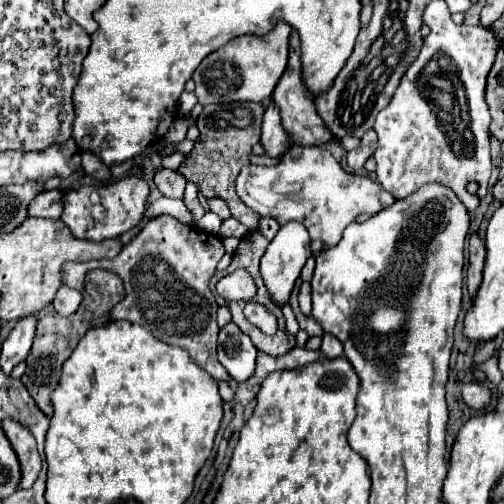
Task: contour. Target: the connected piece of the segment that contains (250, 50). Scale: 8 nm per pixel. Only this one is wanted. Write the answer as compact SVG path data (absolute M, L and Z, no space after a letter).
M283 21L277 27L263 35L241 35L231 39L227 45L219 47L211 55L207 55L197 71L193 73L195 95L201 105L207 103L229 103L229 101L263 101L271 97L279 77L287 67L287 49L289 49L289 33L291 27Z

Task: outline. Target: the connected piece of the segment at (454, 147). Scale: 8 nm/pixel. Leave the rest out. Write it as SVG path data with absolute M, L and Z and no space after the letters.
M431 1L423 13L423 23L431 27L431 33L423 39L423 47L419 51L419 57L407 67L407 71L403 73L401 77L401 83L397 87L397 91L393 93L391 97L391 103L377 115L377 121L375 121L375 133L379 137L379 147L377 151L373 153L375 161L377 161L377 181L395 197L395 199L405 199L409 197L413 191L417 191L421 185L425 183L431 183L431 181L437 181L445 187L451 187L455 189L455 193L461 197L461 201L465 203L465 207L469 211L475 211L479 207L479 195L477 191L481 187L487 185L489 177L491 177L491 145L489 145L489 125L491 125L491 115L489 115L489 105L485 101L485 87L487 87L487 73L495 61L495 53L497 53L497 39L493 35L491 29L483 29L481 25L455 25L451 21L451 13L445 5L445 1Z

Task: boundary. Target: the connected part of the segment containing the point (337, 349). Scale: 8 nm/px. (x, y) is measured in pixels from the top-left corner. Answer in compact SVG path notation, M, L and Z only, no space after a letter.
M323 333L321 351L323 351L323 355L327 359L335 359L335 357L341 357L343 355L343 345L341 345L341 341L337 341L337 337L333 337L329 333Z

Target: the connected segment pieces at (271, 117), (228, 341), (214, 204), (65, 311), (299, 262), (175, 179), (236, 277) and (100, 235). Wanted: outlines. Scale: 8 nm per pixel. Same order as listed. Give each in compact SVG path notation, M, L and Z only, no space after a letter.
M271 103L271 107L265 111L261 125L261 145L269 157L281 157L289 149L289 137L285 137L279 109L275 107L275 103Z
M227 323L219 331L217 353L219 353L221 365L237 383L247 381L253 375L259 351L253 345L251 337L243 333L235 323Z
M209 199L209 209L213 211L213 213L217 213L221 219L229 219L231 217L231 211L229 211L229 207L225 205L225 201L221 201L221 199Z
M63 285L63 287L57 291L55 299L53 299L53 309L55 309L55 313L61 315L61 317L69 317L71 313L77 311L79 303L81 303L81 293L79 293L77 289L71 289L71 287Z
M293 221L281 225L277 235L269 243L265 255L261 257L261 275L263 275L263 281L265 281L273 301L277 305L283 305L289 299L293 283L299 277L299 273L301 273L301 269L309 257L311 257L311 245L309 245L307 229L301 223L293 223Z
M157 169L153 181L165 197L183 199L183 191L185 191L187 181L185 181L185 177L181 177L181 173L177 173L173 169Z
M237 269L217 281L217 293L227 301L251 299L255 295L255 281L245 269Z
M129 175L119 181L107 185L81 185L65 195L65 207L61 221L71 229L71 233L79 239L103 241L111 237L119 237L121 233L129 231L143 219L149 199L149 185L143 177Z

